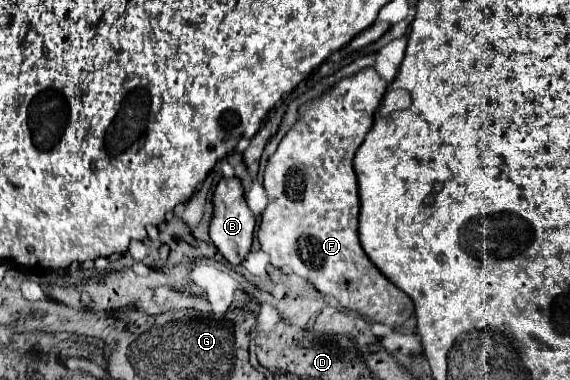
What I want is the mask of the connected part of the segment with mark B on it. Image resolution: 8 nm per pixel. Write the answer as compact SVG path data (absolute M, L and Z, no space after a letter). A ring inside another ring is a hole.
M220 178L214 196L212 196L212 204L214 204L214 214L212 214L212 222L210 222L210 240L216 244L216 248L220 250L220 254L230 262L230 264L240 264L246 254L250 252L252 246L252 238L254 238L254 226L256 226L256 218L250 212L246 198L244 198L244 188L242 182L238 178Z

